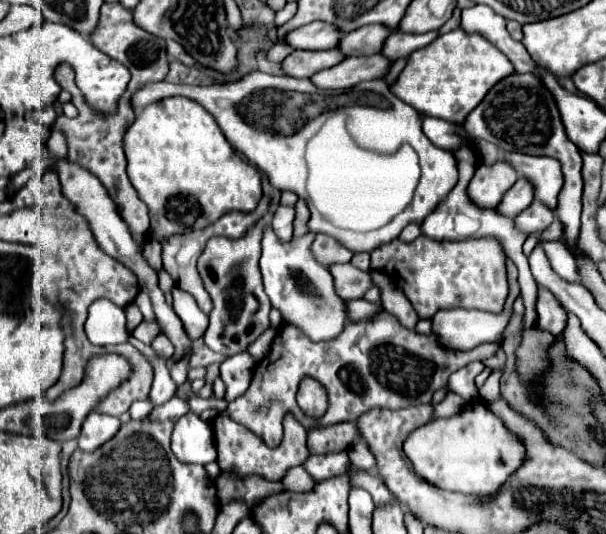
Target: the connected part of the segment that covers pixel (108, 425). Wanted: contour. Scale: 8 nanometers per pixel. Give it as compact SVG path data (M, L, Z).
M100 412L88 414L78 438L80 450L86 450L86 452L96 450L104 442L108 442L118 432L118 428L120 428L120 420L116 416L108 416Z

